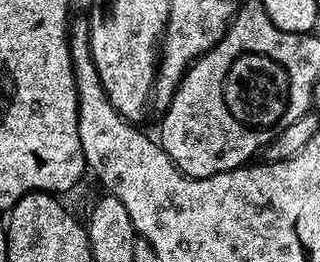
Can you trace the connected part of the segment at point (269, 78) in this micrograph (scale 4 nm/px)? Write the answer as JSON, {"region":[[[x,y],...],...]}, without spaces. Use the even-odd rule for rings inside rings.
{"region":[[[245,51],[229,63],[224,94],[227,107],[236,120],[268,132],[272,124],[285,126],[288,109],[292,107],[292,76],[277,60]]]}

